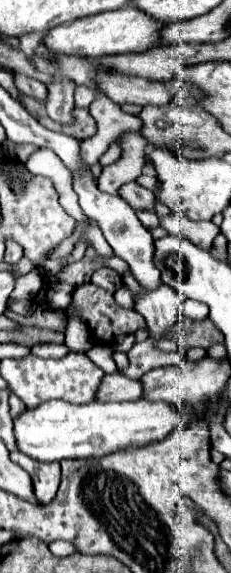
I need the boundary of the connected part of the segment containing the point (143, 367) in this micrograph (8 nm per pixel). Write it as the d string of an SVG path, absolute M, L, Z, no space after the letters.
M146 338L140 344L134 344L132 350L128 352L128 366L124 370L118 370L120 374L124 374L126 378L138 380L142 374L154 370L154 368L162 368L162 366L176 366L182 362L182 354L180 352L160 352L154 348L154 342L158 342L156 338Z

